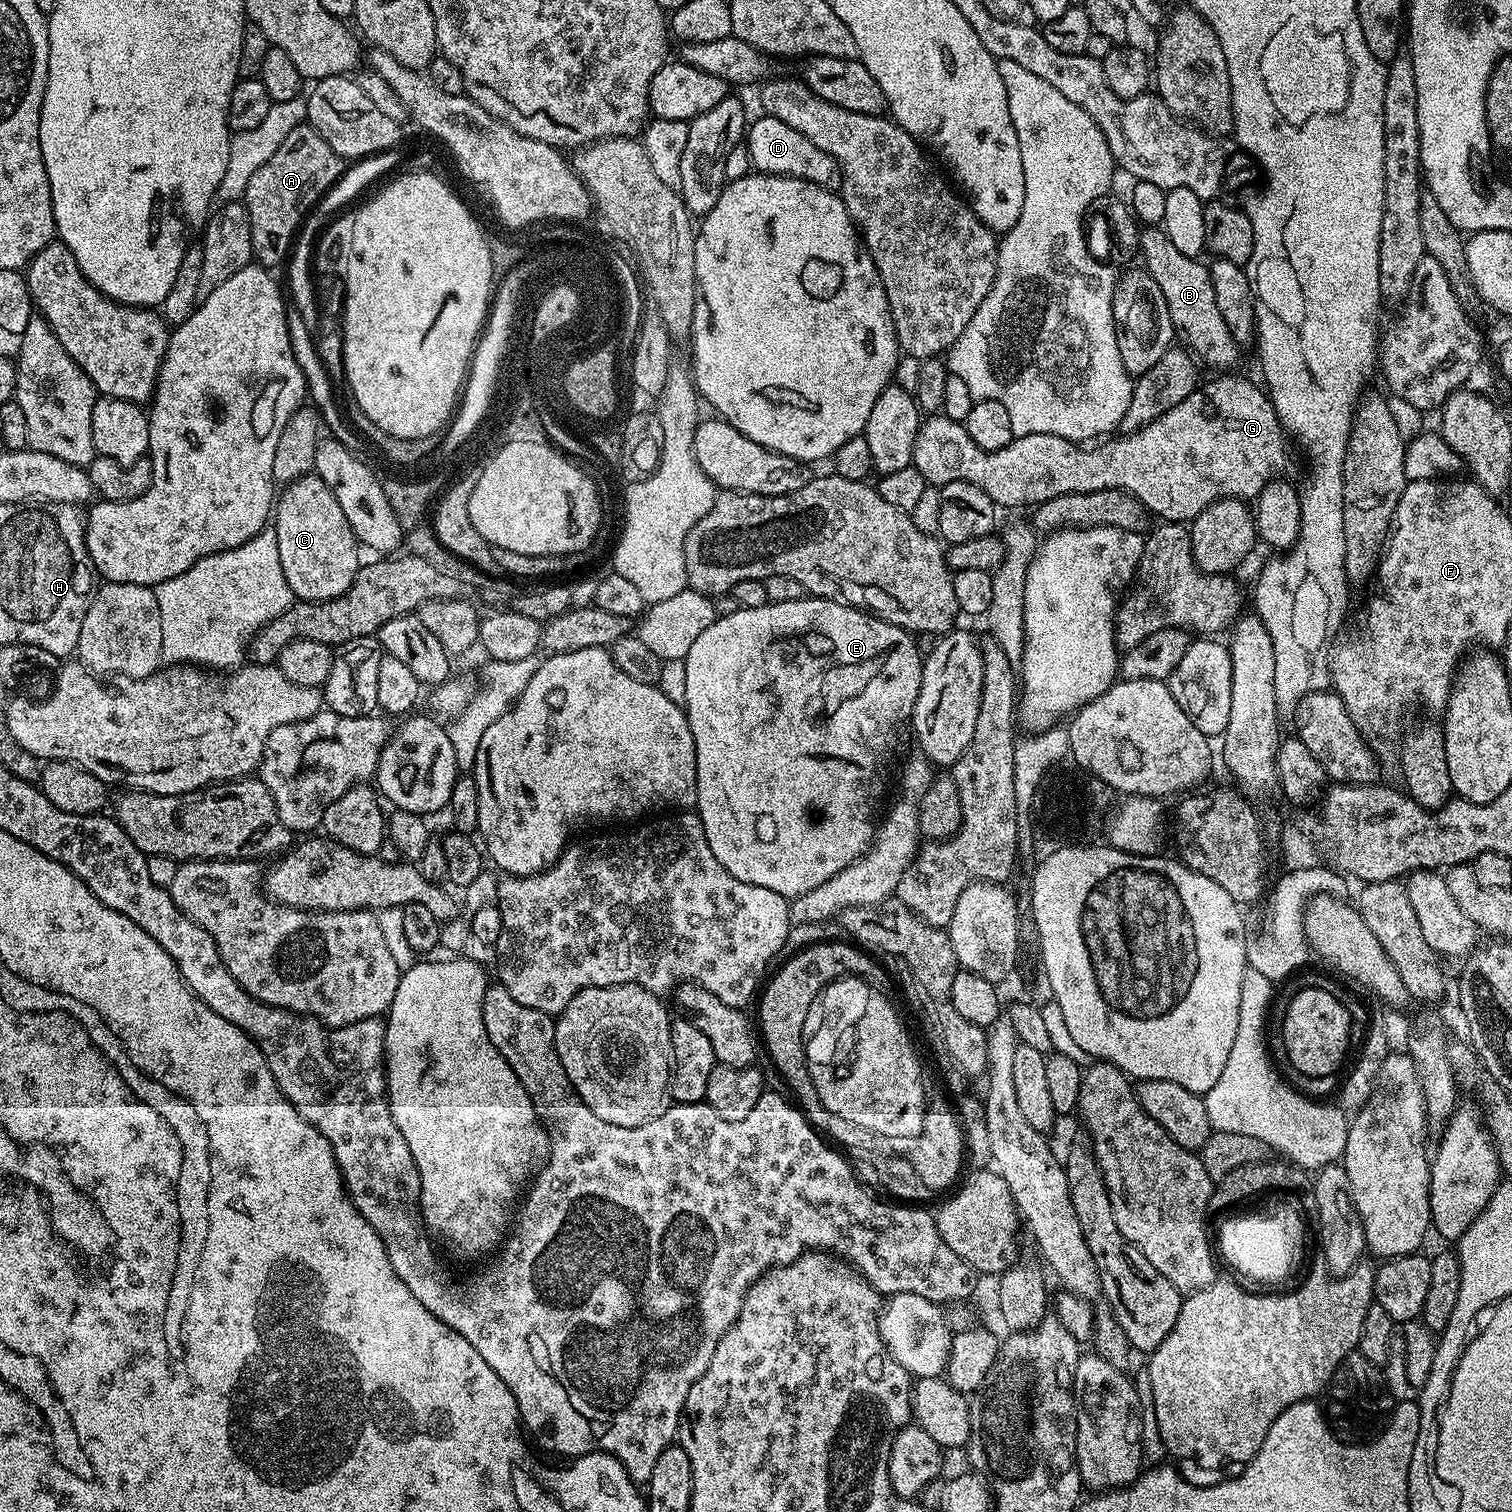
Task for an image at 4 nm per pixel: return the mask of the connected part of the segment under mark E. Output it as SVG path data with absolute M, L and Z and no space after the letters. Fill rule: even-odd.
M805 598L777 604L769 602L758 606L757 609L740 606L732 614L717 615L713 624L707 626L706 630L703 630L702 634L695 639L689 652L683 658L686 666L686 702L682 705L684 714L688 717L690 734L694 734L694 750L696 751L696 803L694 808L702 822L702 830L706 830L706 842L710 842L710 850L714 850L714 856L718 858L718 862L722 862L722 866L726 866L726 870L734 874L734 878L742 882L750 882L750 886L766 886L766 890L774 890L774 894L782 894L785 898L795 898L802 894L810 894L810 890L822 886L824 882L834 878L834 874L846 870L846 866L853 864L859 856L864 855L872 847L872 838L878 827L877 821L875 819L872 821L872 815L875 814L876 803L879 802L880 795L884 792L884 783L888 780L888 767L891 766L892 759L896 756L896 747L900 744L900 731L903 728L905 731L906 725L912 719L912 711L918 702L918 690L922 686L924 661L922 652L916 649L916 644L912 640L915 640L913 633L905 632L904 629L885 620L879 620L867 610L853 608L839 599L822 600L819 598Z

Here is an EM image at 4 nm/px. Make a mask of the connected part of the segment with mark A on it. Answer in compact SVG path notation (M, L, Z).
M305 122L290 130L278 154L274 154L274 158L270 158L270 162L266 162L266 166L262 166L254 178L250 178L250 186L246 186L242 197L244 209L250 218L250 242L255 263L261 268L276 270L280 263L281 267L289 259L293 243L310 209L320 203L321 197L343 175L345 169L344 157L334 154L334 150L330 150L330 142L326 142L326 138L322 138L322 134L318 134L311 124Z

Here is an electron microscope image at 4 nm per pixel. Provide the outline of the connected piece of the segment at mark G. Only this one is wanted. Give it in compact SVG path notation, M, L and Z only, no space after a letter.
M1220 374L1209 384L1201 383L1178 406L1166 410L1144 428L1105 439L1095 446L1081 446L1075 440L1058 438L1058 434L1026 434L1015 437L1010 446L1002 446L1002 450L987 452L970 438L961 421L943 414L932 414L918 430L912 467L918 469L930 486L970 482L970 486L978 486L978 490L985 492L1001 509L1028 510L1062 494L1086 494L1113 488L1131 494L1140 501L1141 509L1148 511L1149 508L1154 515L1160 516L1156 518L1161 521L1169 524L1191 522L1215 500L1255 501L1262 488L1273 477L1283 477L1284 471L1292 464L1292 452L1288 449L1290 437L1284 431L1267 391L1244 376L1232 375L1236 374Z

